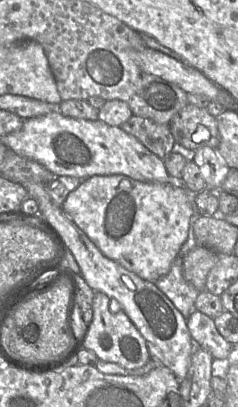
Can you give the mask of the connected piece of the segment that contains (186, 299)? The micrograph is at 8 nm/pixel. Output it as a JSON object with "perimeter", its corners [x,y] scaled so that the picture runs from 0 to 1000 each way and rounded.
{"perimeter":[[[794,558],[790,582],[727,639],[714,666],[651,693],[655,703],[718,737],[777,784],[790,784],[824,762],[819,740],[840,715],[773,686],[769,631],[824,604],[815,565]]]}

